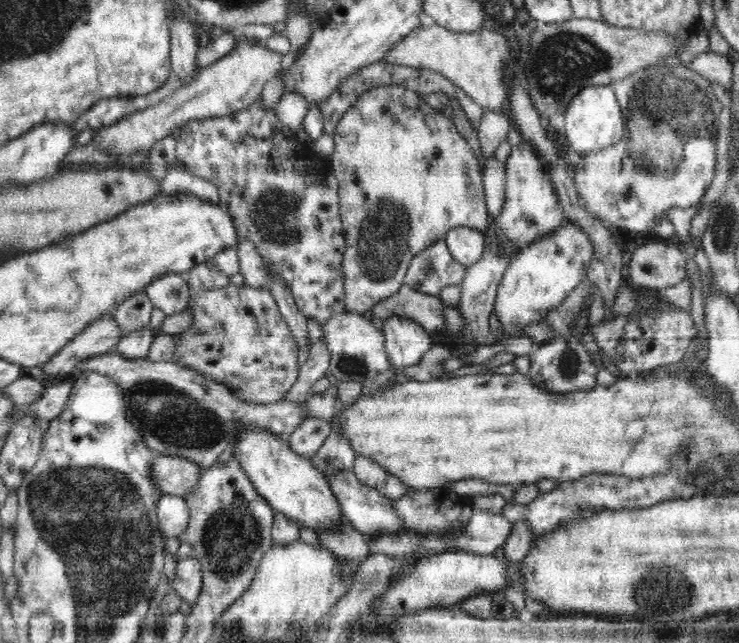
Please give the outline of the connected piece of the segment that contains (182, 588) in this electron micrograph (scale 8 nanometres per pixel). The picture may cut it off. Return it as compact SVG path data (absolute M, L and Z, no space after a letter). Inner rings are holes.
M194 557L178 561L176 569L171 588L182 597L182 600L194 604L202 592L201 561Z

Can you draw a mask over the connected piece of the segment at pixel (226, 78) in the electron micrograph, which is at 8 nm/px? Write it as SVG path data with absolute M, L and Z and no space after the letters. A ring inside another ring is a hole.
M242 39L231 53L201 68L194 82L178 88L168 98L147 104L144 110L133 110L129 117L97 128L92 139L116 159L136 151L148 152L155 142L190 120L226 116L255 103L261 97L264 85L282 70L282 54L270 50L264 42Z

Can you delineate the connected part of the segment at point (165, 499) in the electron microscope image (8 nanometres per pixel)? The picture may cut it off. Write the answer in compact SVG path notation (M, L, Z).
M162 496L156 514L160 531L166 537L178 537L186 530L190 520L190 510L184 496Z

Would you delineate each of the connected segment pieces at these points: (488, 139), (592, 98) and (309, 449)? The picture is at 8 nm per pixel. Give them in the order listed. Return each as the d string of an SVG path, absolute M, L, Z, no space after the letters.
M484 111L480 124L476 126L480 148L484 157L493 156L495 148L507 139L509 126L513 122L501 111Z
M612 84L604 86L586 86L565 108L564 132L569 148L581 154L600 151L617 143L625 135L625 117L615 96Z
M308 417L286 438L289 440L290 447L299 456L311 460L319 448L322 447L326 438L330 436L331 429L331 419Z

